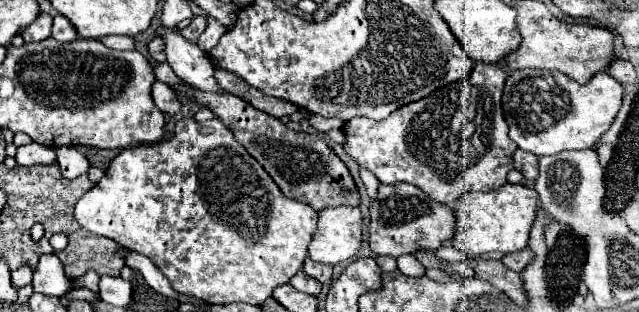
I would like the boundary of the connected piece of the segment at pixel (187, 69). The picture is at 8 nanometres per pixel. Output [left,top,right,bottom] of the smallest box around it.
[156,26,222,92]

